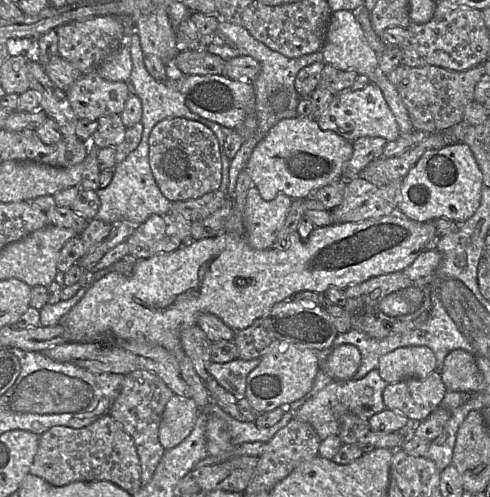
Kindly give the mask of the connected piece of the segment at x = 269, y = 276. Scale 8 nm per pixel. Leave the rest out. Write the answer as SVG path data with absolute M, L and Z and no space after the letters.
M400 212L360 222L315 227L306 239L301 238L298 231L294 231L290 234L288 247L284 250L255 250L249 246L246 239L235 239L221 232L211 238L190 240L172 252L138 259L131 274L106 274L90 284L81 300L58 324L71 334L75 342L103 341L105 336L111 335L165 348L177 359L181 377L189 386L192 399L200 411L203 411L212 400L180 340L181 328L197 325L197 318L201 313L212 313L235 331L240 331L263 317L276 303L291 298L298 292L325 293L330 288L345 289L376 276L403 271L421 253L435 249L437 240L433 221L413 221Z

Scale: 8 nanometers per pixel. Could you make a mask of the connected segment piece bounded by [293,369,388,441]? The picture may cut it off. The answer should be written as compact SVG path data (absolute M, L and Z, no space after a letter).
M378 369L371 370L361 379L335 380L305 402L299 409L293 411L293 418L311 424L322 441L329 436L339 434L340 425L334 414L334 408L337 405L346 405L349 411L366 420L385 410L383 391L387 385L388 383L382 379Z

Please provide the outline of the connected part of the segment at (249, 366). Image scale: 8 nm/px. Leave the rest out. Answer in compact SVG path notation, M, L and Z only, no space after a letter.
M236 358L227 363L210 362L207 370L226 391L240 400L245 398L247 376L259 363L260 358L248 361Z

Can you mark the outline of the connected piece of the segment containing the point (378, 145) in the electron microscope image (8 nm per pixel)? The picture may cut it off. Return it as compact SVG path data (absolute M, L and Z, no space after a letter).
M364 136L354 140L353 153L343 166L341 179L356 177L373 159L381 157L386 143L387 140L382 137Z

